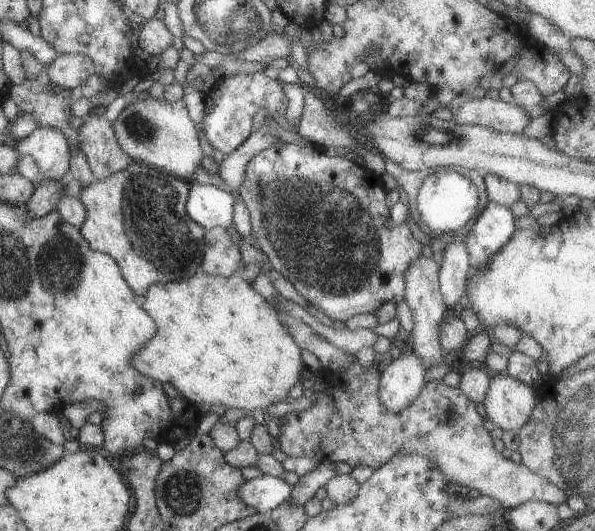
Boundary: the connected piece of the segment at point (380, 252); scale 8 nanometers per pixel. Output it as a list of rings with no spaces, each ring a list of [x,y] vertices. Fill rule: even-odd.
[[[277,142],[275,145],[263,149],[254,157],[251,157],[245,167],[243,181],[239,185],[239,194],[249,212],[251,232],[258,242],[260,251],[267,256],[267,262],[271,264],[271,267],[279,272],[295,288],[295,292],[301,295],[307,304],[313,306],[312,309],[319,310],[319,313],[323,313],[331,322],[345,322],[355,315],[373,312],[385,302],[391,301],[396,304],[399,301],[403,301],[405,293],[405,269],[409,267],[412,261],[421,256],[421,248],[425,244],[425,239],[418,235],[409,222],[392,227],[385,226],[390,208],[386,206],[388,192],[384,188],[380,176],[373,173],[373,171],[369,171],[368,167],[357,165],[353,161],[345,159],[345,157],[328,157],[322,149],[310,143],[297,145]]]

